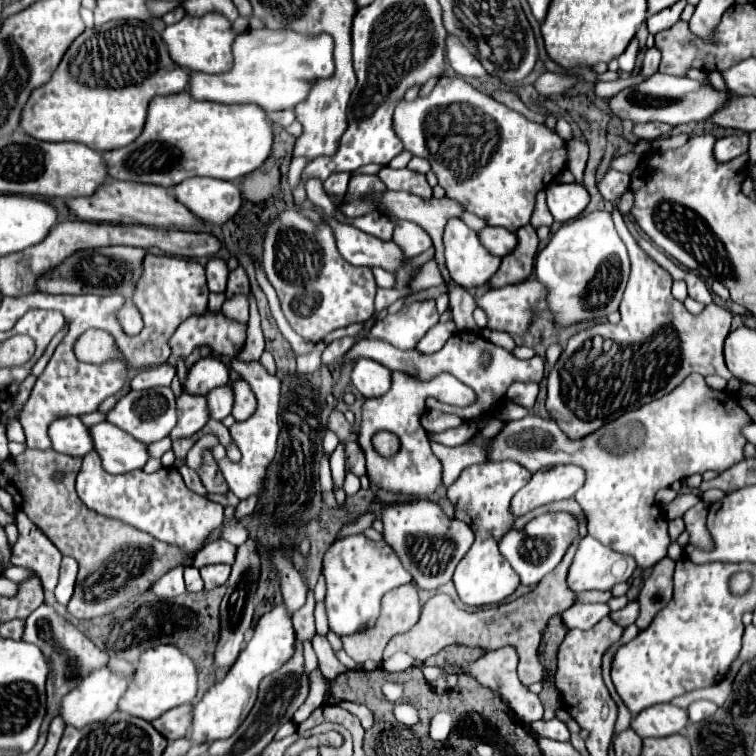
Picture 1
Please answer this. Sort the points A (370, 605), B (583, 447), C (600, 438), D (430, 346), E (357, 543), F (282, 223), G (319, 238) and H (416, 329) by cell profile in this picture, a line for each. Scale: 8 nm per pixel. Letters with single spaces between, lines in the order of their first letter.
A E
B C
D
F G
H

